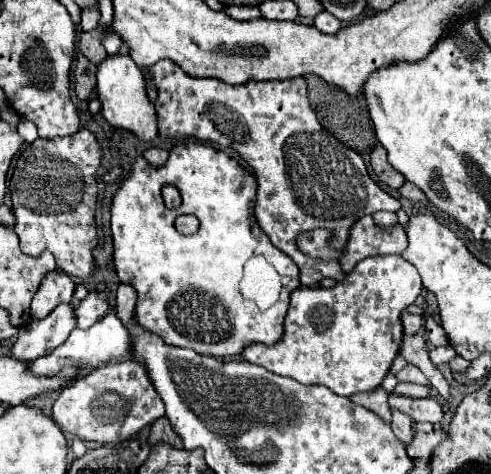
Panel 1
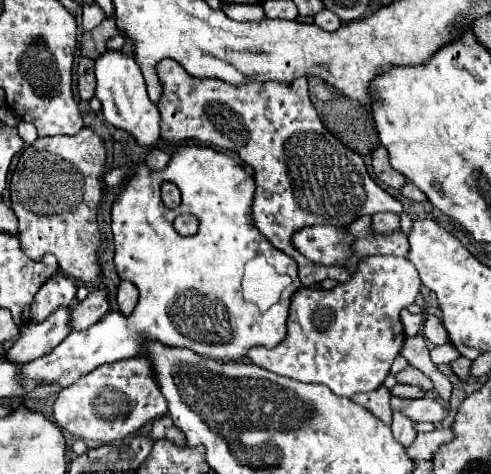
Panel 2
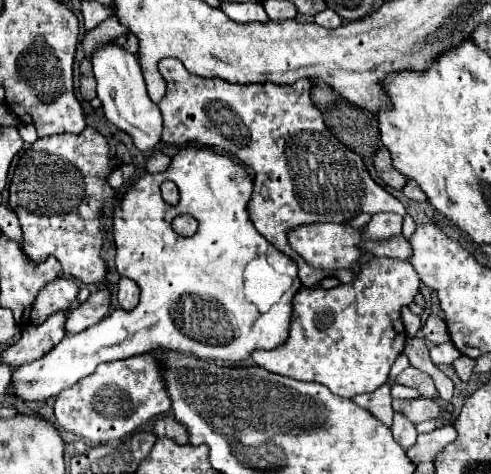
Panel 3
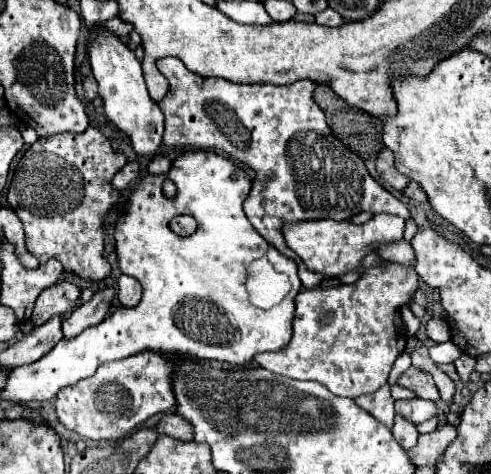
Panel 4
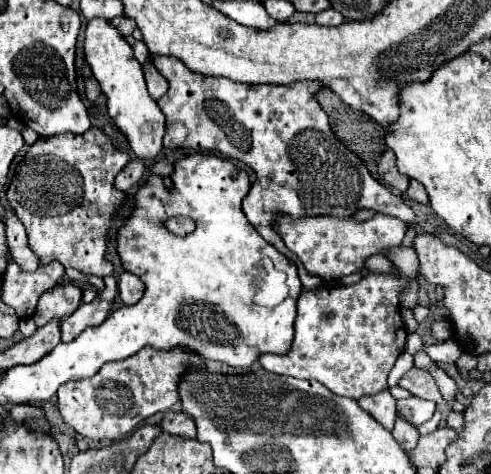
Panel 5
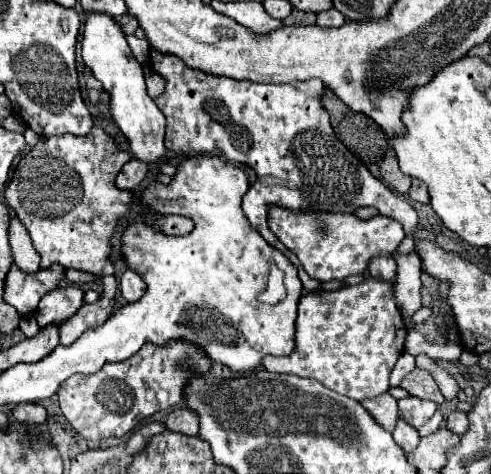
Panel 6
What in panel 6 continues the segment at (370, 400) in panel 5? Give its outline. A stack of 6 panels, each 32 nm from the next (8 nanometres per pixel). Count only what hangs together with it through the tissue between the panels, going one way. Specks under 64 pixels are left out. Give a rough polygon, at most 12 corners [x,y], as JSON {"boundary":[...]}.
{"boundary":[[386,392],[362,406],[388,432],[396,428],[398,404]]}

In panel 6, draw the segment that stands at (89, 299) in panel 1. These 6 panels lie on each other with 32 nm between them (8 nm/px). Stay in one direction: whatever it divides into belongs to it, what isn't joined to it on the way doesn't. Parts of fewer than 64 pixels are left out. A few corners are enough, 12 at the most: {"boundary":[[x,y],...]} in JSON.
{"boundary":[[112,298],[84,304],[62,324],[62,344],[74,344],[112,314]]}

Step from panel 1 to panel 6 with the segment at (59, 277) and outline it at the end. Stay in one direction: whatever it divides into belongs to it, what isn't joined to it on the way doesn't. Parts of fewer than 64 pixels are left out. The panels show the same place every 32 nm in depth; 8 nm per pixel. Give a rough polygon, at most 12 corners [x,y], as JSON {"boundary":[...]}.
{"boundary":[[56,288],[40,300],[44,328],[70,320],[84,304],[80,288]]}

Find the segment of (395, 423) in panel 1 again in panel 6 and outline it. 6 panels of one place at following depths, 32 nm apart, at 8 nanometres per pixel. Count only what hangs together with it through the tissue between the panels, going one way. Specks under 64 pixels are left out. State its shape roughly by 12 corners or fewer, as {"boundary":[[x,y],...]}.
{"boundary":[[402,418],[392,432],[406,454],[418,446],[420,436]]}

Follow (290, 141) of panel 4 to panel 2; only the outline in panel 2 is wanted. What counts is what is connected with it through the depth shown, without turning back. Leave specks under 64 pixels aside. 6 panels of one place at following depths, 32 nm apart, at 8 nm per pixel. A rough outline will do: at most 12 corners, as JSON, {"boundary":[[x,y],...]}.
{"boundary":[[156,66],[162,138],[236,152],[254,224],[300,282],[304,226],[400,214],[324,128],[308,80],[232,86]]}

